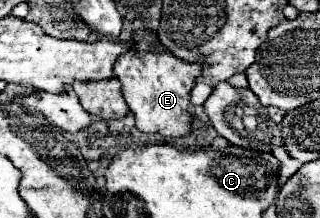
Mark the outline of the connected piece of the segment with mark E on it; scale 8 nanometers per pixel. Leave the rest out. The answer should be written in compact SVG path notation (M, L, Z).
M142 27L132 33L132 49L118 57L114 73L122 83L122 95L134 113L140 131L160 133L164 137L182 137L190 131L188 93L202 73L202 65L174 57L158 39L154 39L154 33L148 27Z

